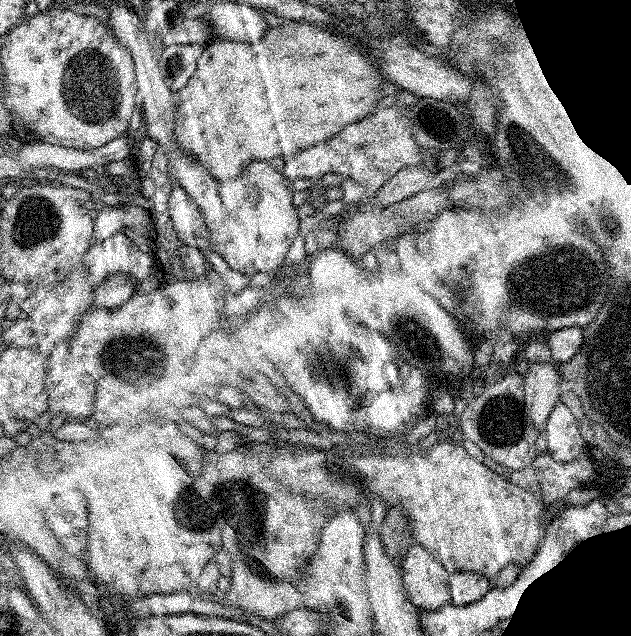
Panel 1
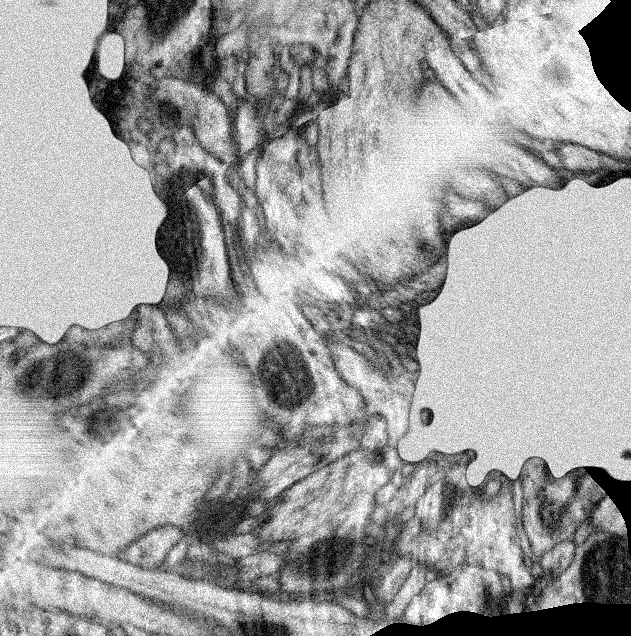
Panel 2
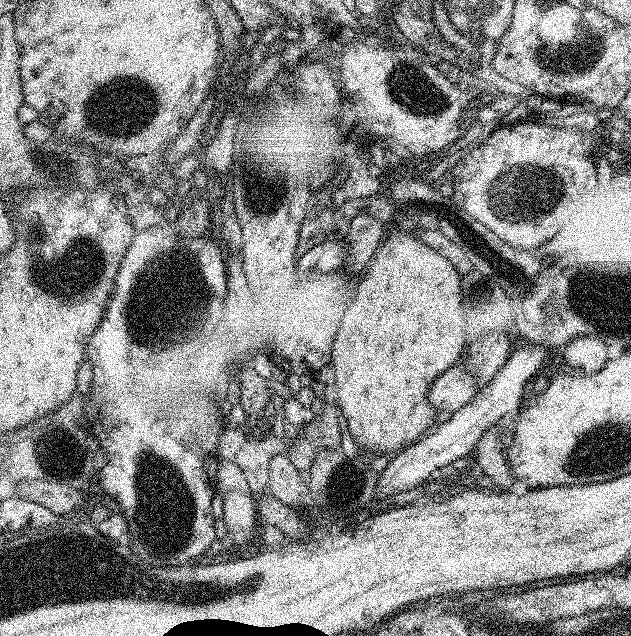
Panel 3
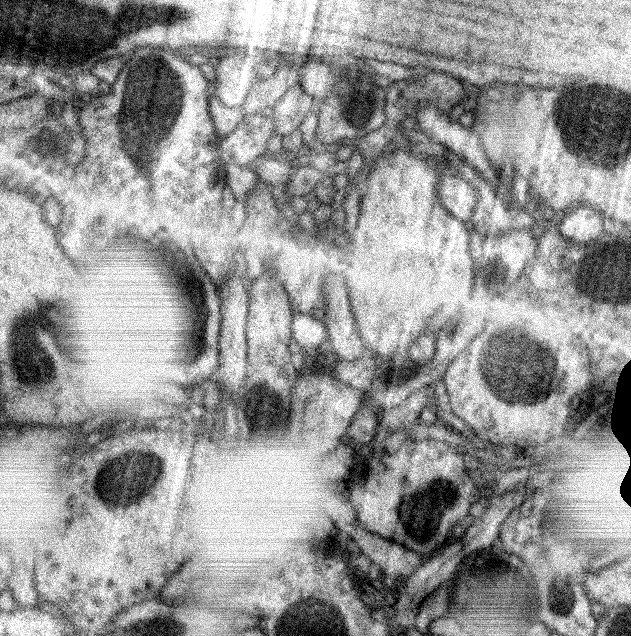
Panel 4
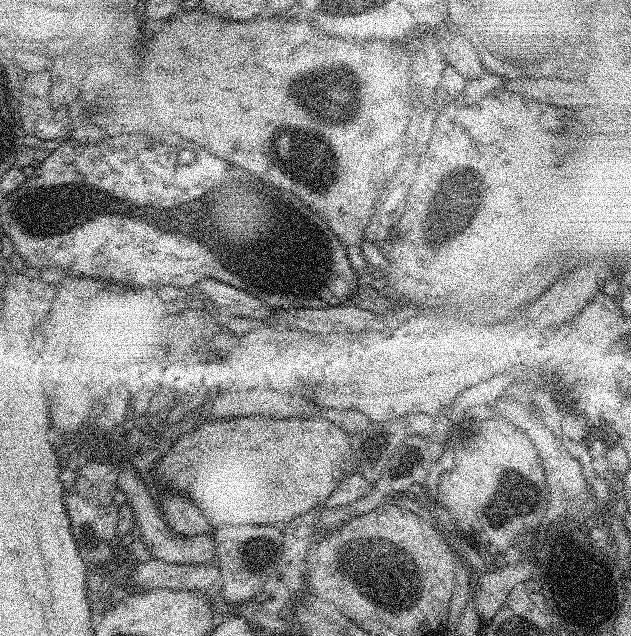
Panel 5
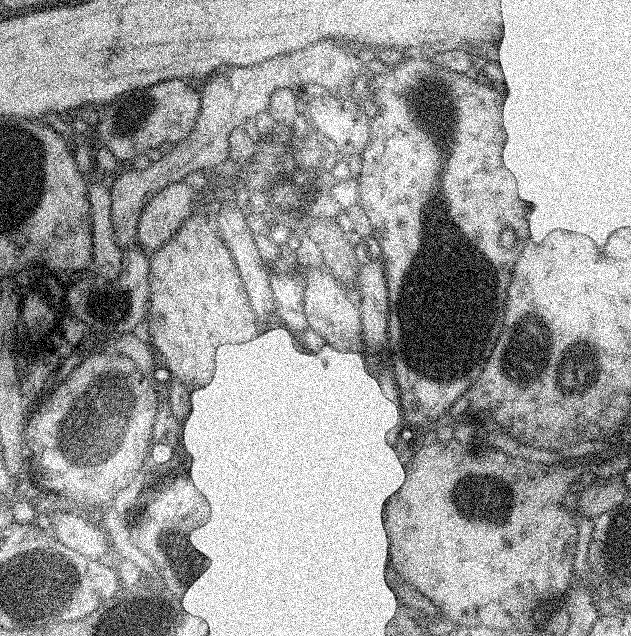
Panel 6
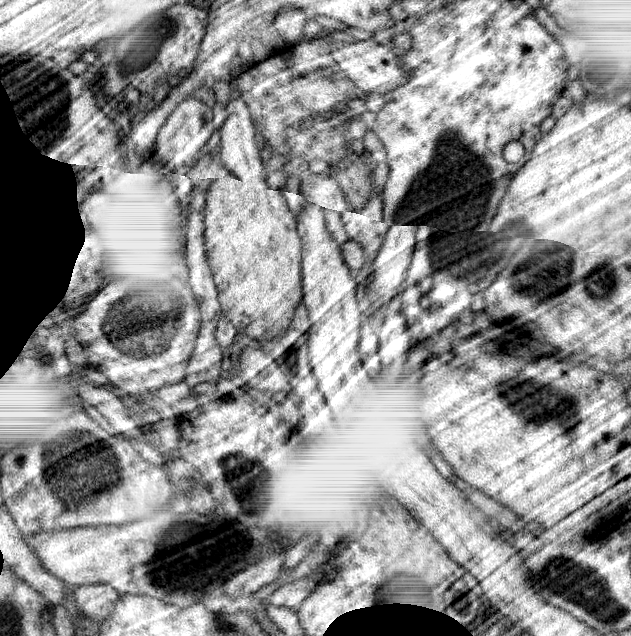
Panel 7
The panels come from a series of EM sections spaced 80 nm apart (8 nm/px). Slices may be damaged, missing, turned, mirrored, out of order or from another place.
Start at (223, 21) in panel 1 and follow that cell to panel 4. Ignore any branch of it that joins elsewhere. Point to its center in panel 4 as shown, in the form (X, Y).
(457, 198)

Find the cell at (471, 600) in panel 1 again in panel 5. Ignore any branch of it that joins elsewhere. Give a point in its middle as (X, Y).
(164, 0)

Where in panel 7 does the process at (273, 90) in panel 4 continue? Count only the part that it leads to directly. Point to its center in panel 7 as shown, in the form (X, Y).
(369, 65)

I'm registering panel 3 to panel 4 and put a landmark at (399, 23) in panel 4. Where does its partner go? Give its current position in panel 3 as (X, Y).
(394, 547)

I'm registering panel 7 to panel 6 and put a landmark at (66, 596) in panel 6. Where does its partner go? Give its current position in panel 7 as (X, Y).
(114, 495)

